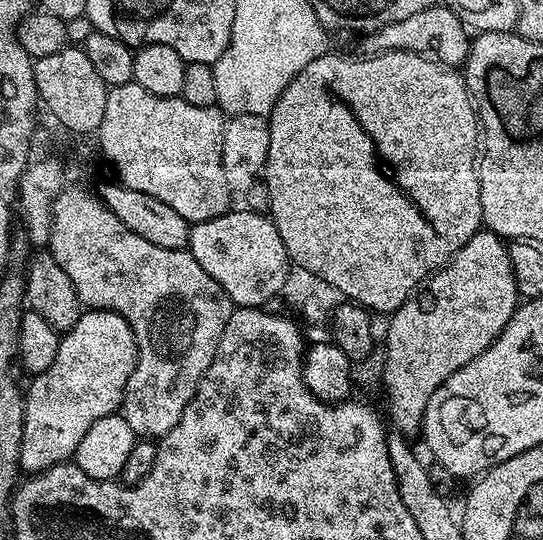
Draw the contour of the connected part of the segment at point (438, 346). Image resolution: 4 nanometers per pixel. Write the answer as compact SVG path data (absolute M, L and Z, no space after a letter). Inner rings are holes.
M481 230L472 235L466 242L466 246L462 246L452 256L452 261L444 267L439 268L437 272L432 273L430 279L423 285L422 290L417 291L412 299L407 300L396 312L391 313L388 324L388 337L383 337L382 343L386 348L386 364L382 375L382 389L388 395L388 412L392 415L392 424L397 433L405 438L419 437L422 432L424 423L424 411L430 402L430 398L434 394L434 390L438 390L438 386L442 386L442 382L446 382L446 378L450 378L450 374L454 374L462 366L466 366L466 362L470 362L474 358L478 358L478 354L482 354L482 350L486 350L498 338L498 334L502 334L502 330L506 326L506 322L510 322L510 318L516 313L518 301L521 299L519 290L516 288L516 279L514 278L514 270L510 266L510 254L508 253L508 244L494 233Z

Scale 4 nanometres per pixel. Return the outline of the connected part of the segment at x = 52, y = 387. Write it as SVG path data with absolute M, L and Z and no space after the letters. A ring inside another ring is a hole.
M99 310L81 311L78 322L72 329L63 333L58 346L58 354L50 367L31 377L32 385L27 385L24 398L24 429L22 430L22 450L20 451L20 467L25 473L35 474L53 468L55 464L71 461L78 450L78 442L86 435L86 430L98 422L98 418L113 415L124 401L126 382L130 382L130 374L134 374L136 365L136 339L134 330L126 322L126 318L117 312Z

